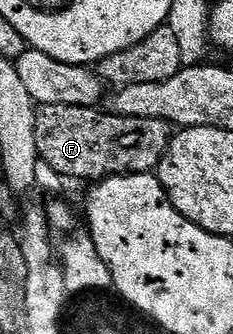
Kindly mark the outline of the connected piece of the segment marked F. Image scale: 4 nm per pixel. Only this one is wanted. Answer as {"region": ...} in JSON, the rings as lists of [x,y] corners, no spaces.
{"region":[[[38,106],[35,116],[38,159],[46,161],[65,180],[82,178],[88,184],[120,174],[156,171],[167,152],[170,137],[171,127],[163,120],[128,118],[92,106]]]}

